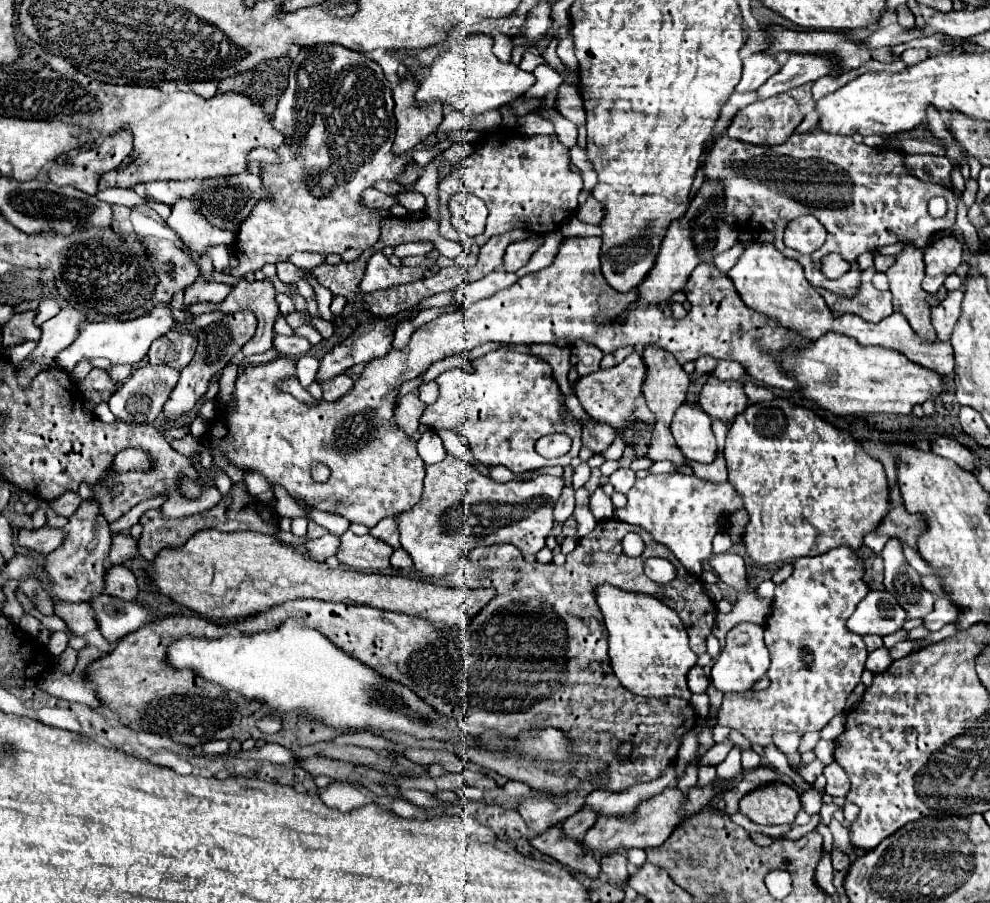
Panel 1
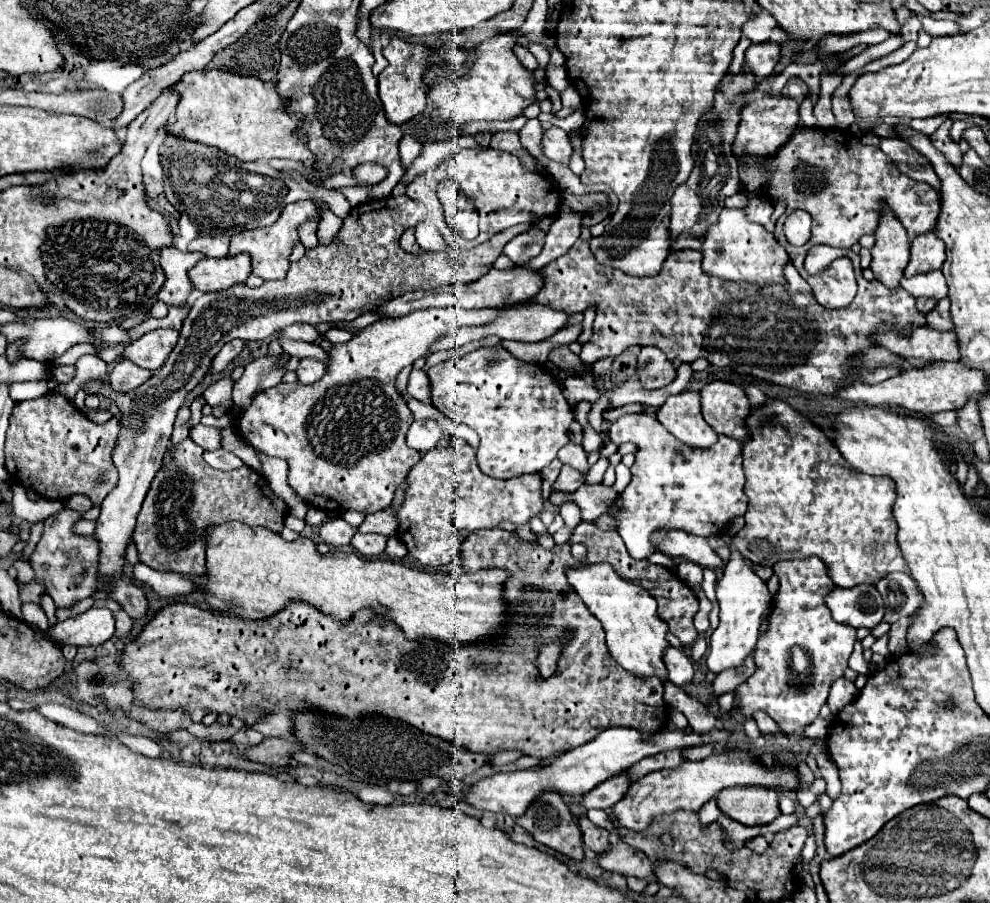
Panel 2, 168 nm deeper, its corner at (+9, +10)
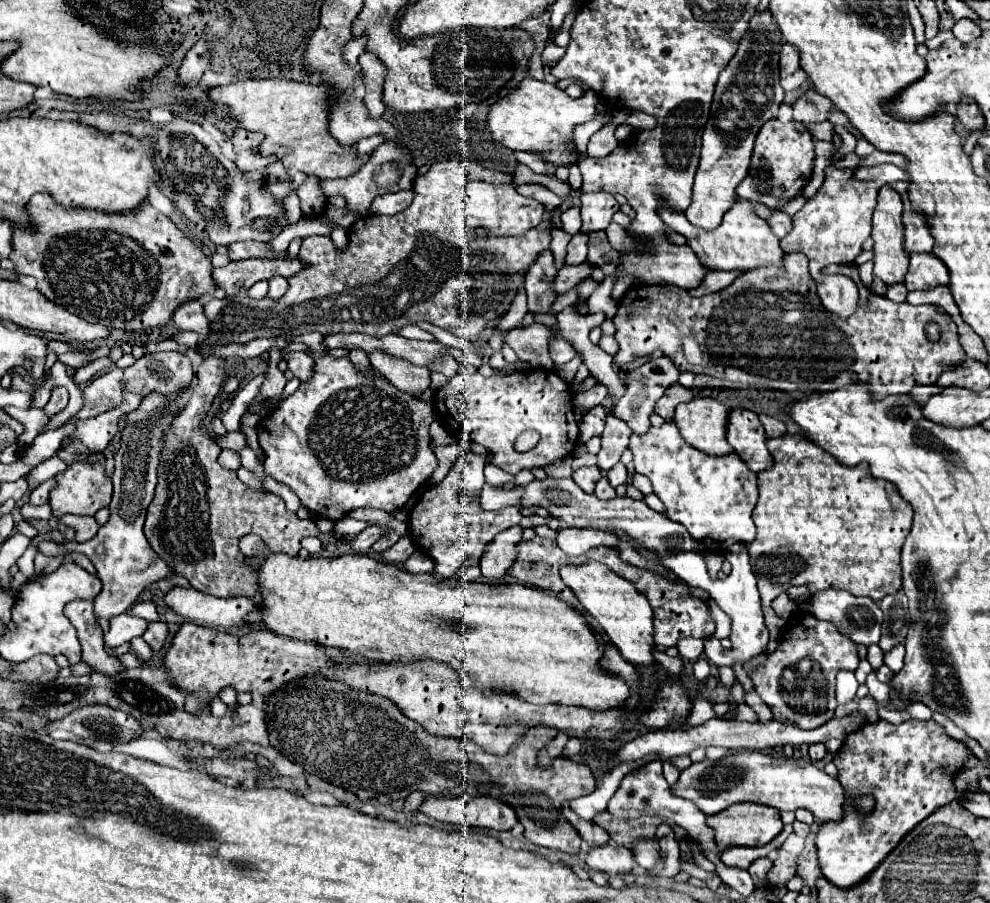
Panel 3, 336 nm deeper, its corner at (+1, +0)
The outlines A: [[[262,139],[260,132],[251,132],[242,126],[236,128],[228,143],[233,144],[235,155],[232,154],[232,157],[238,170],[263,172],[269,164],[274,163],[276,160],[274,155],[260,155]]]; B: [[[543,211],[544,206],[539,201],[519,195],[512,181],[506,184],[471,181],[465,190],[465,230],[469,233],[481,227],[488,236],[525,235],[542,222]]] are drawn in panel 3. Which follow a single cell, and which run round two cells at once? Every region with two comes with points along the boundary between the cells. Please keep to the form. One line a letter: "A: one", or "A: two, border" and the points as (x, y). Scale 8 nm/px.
A: one
B: one

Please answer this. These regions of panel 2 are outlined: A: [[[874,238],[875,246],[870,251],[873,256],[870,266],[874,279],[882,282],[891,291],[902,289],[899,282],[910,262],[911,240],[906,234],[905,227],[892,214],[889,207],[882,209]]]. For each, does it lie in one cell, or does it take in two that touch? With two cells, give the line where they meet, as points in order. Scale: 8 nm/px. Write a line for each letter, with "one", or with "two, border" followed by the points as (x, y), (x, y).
A: one

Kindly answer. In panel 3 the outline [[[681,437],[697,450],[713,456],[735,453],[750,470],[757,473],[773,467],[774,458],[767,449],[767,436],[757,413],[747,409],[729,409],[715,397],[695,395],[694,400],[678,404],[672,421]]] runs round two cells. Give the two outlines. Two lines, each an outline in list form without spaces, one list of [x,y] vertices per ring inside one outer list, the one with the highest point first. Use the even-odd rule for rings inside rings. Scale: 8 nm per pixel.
[[[695,395],[694,400],[678,404],[673,423],[681,437],[697,450],[713,456],[734,453],[727,441],[730,409],[715,397]]]
[[[730,409],[726,438],[734,453],[755,475],[773,467],[774,458],[767,449],[767,436],[757,413]]]

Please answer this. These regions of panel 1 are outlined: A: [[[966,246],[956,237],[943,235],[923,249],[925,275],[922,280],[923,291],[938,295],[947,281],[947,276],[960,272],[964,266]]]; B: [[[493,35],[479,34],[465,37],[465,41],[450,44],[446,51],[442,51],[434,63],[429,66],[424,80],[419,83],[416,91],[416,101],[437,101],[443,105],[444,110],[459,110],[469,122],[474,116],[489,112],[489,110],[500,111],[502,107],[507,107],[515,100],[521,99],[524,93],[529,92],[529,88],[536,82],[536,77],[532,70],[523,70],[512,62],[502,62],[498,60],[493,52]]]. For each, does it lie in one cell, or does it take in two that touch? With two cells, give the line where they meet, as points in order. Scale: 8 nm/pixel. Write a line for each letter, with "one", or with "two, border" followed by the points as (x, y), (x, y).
A: one
B: one

